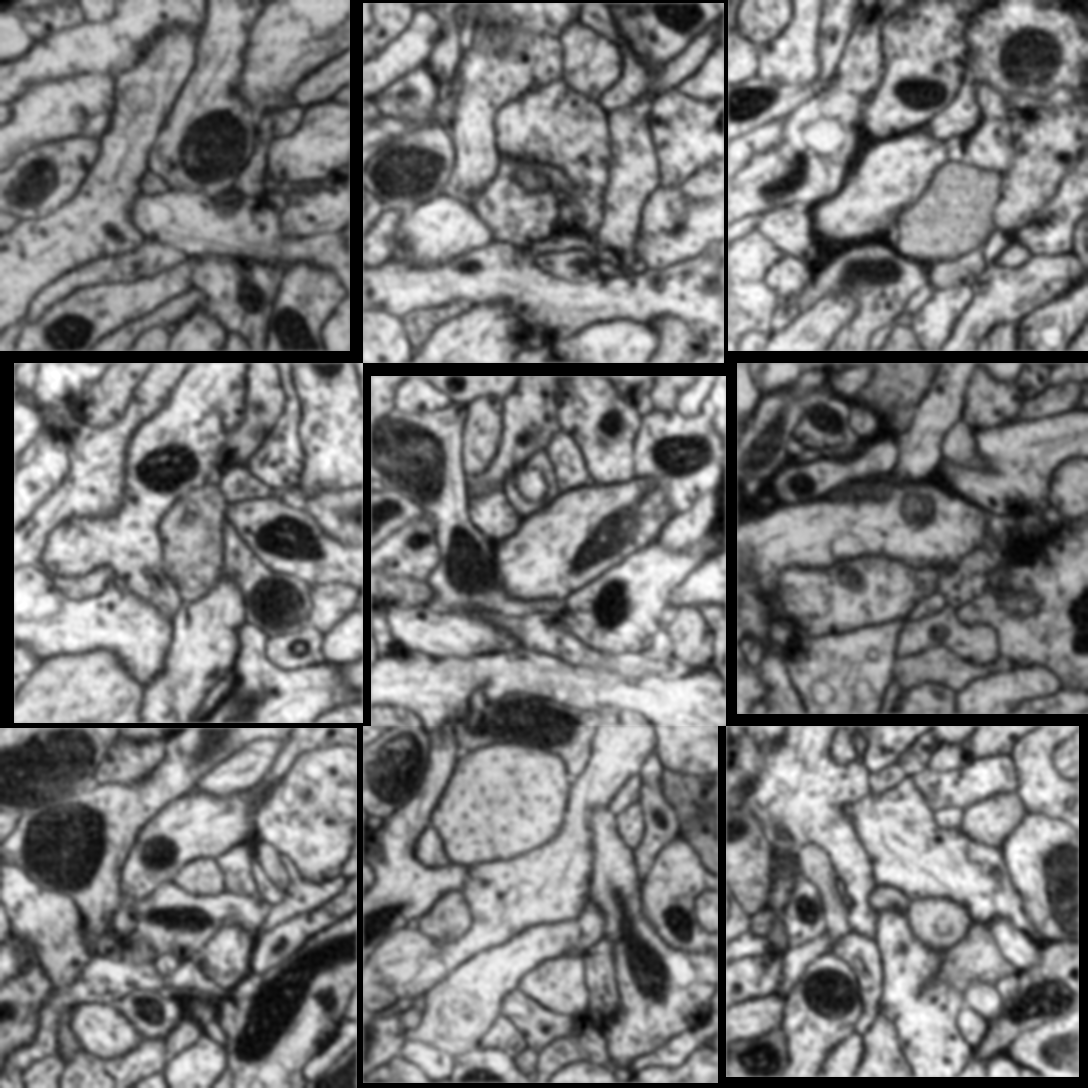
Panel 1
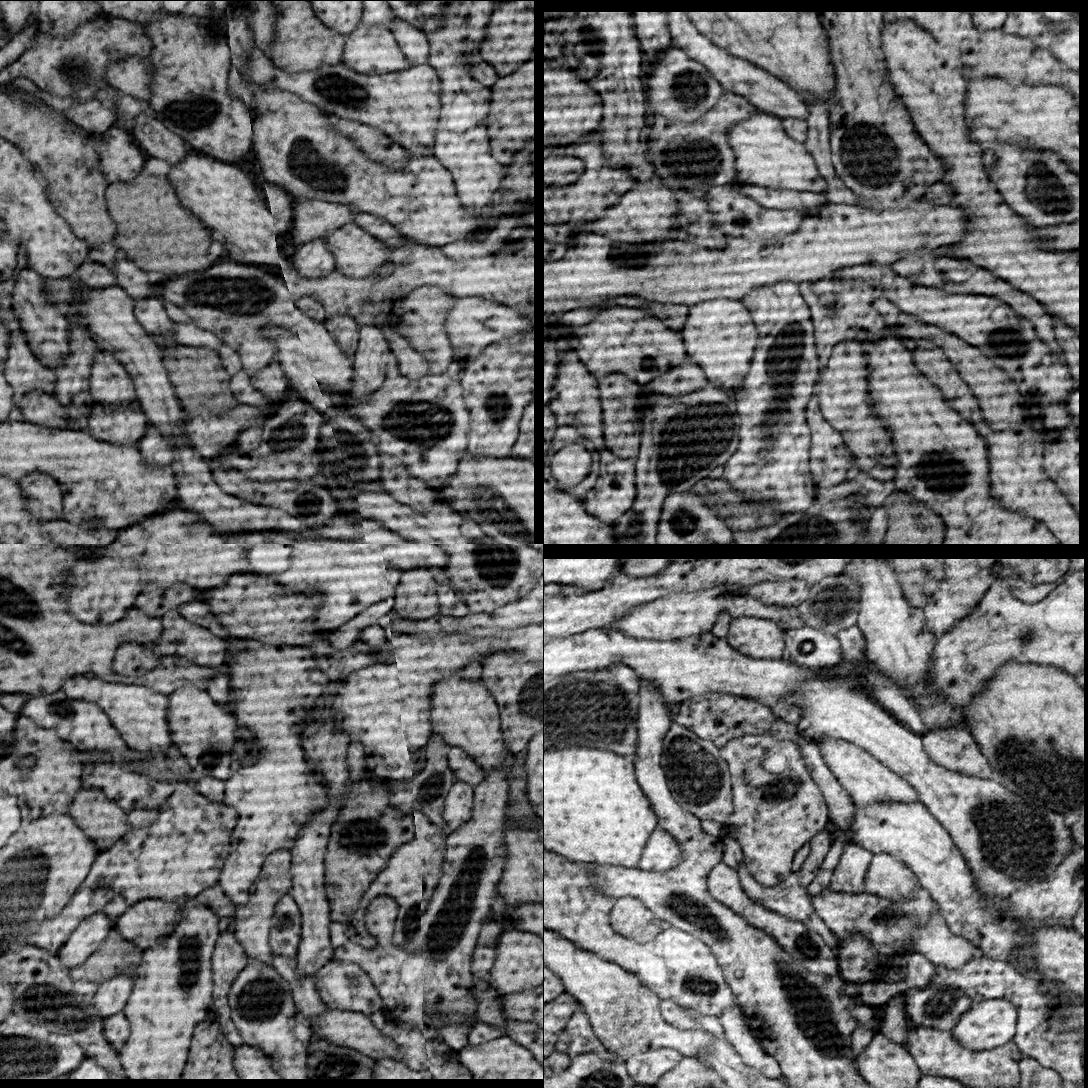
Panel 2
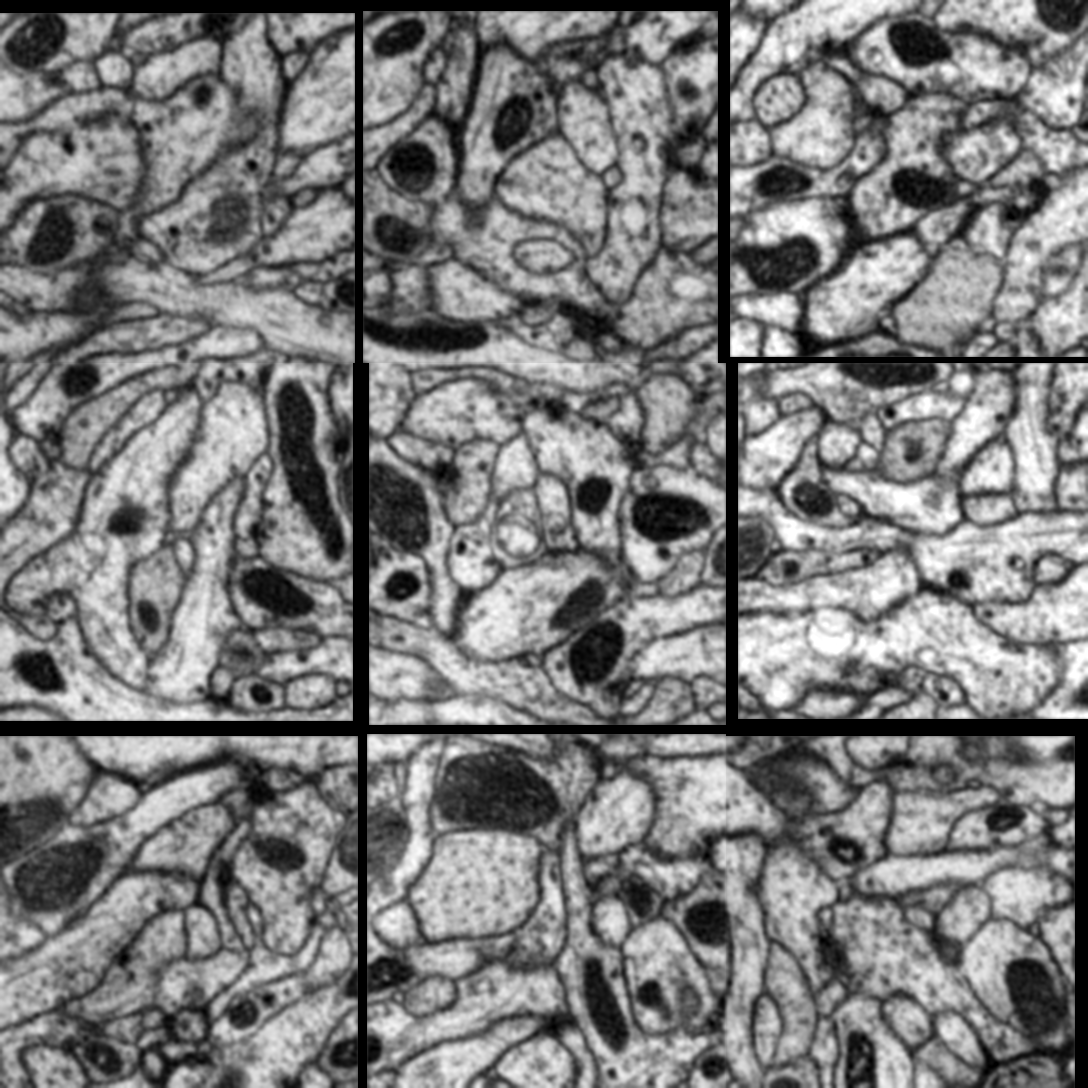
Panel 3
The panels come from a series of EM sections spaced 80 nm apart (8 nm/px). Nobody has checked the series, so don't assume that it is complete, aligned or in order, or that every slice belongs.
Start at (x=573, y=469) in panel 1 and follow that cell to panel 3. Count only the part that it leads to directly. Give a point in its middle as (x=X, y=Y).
(x=552, y=494)

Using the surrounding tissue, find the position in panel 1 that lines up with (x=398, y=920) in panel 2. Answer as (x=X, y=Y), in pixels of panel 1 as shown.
(x=693, y=916)

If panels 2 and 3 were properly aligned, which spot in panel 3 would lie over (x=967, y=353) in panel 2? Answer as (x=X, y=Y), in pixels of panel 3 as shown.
(x=114, y=395)

